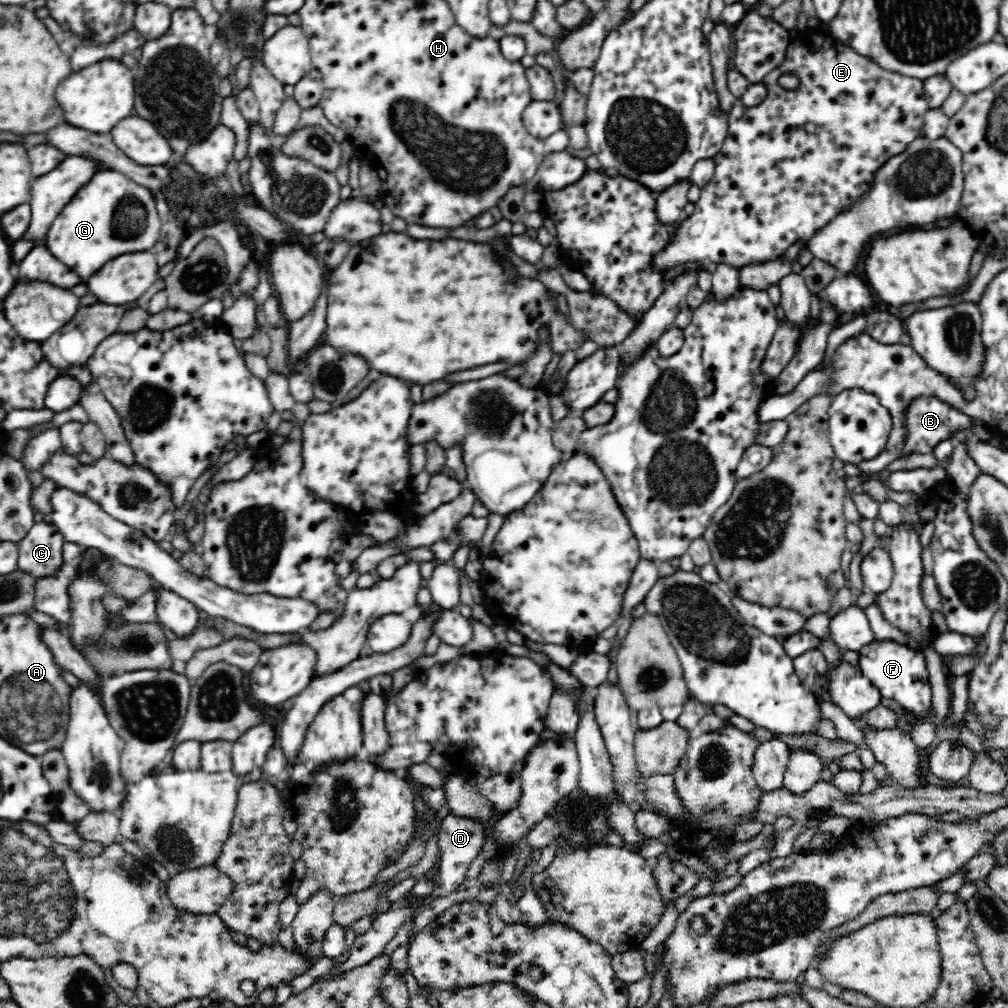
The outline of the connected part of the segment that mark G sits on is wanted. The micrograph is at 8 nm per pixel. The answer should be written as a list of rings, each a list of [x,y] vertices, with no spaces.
[[[100,168],[53,221],[45,235],[46,246],[84,282],[109,260],[122,254],[151,251],[156,246],[162,222],[158,220],[154,204],[154,196],[148,188],[142,190],[126,175]]]

